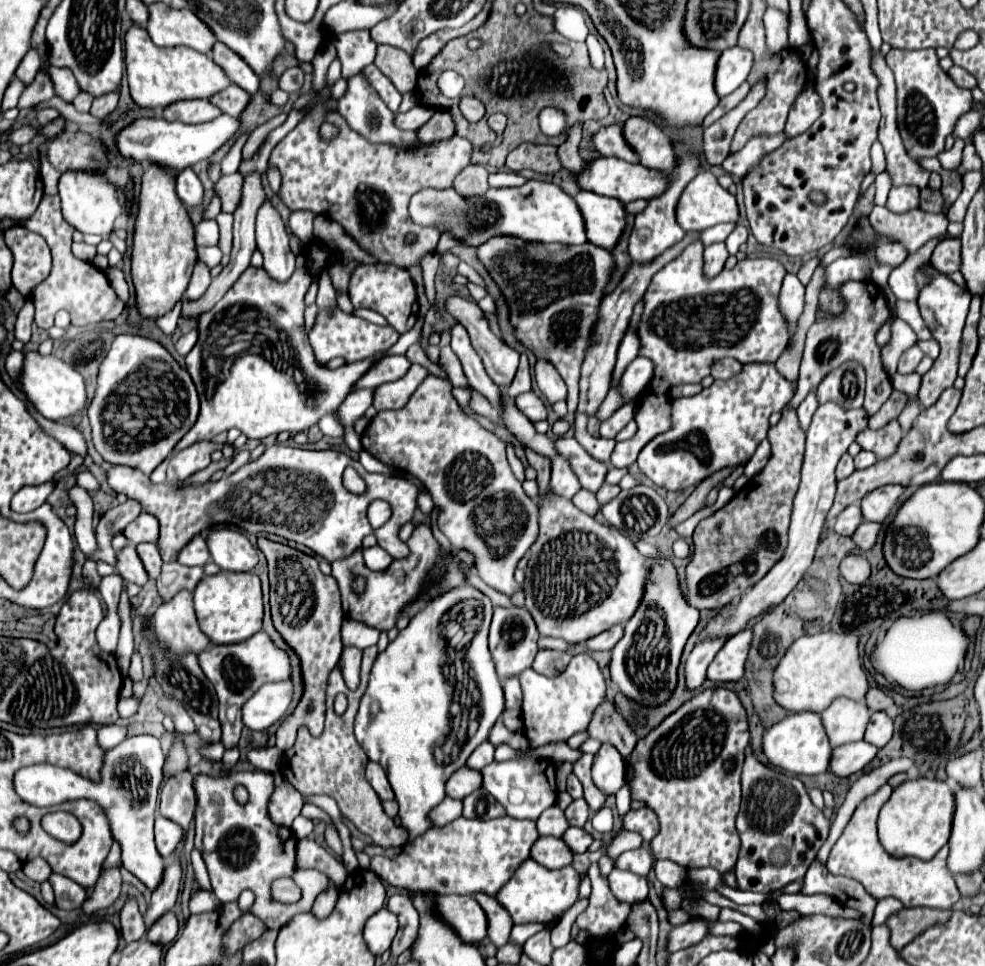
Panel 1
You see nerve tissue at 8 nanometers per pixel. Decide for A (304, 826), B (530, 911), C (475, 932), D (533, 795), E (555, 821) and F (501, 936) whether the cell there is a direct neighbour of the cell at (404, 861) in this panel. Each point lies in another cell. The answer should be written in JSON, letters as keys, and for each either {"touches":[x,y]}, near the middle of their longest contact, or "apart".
{"A":"apart","B":{"touches":[511,877]},"C":{"touches":[454,894]},"D":{"touches":[520,818]},"E":{"touches":[536,828]},"F":{"touches":[484,893]}}

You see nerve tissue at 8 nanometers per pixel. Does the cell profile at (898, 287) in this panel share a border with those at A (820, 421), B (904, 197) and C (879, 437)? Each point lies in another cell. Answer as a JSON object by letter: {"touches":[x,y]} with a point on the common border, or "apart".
{"A":"apart","B":"apart","C":"apart"}

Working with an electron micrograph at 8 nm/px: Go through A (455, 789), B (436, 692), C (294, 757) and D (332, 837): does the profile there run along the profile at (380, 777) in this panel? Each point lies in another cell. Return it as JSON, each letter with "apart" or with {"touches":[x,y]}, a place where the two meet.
{"A":"apart","B":{"touches":[386,776]},"C":{"touches":[370,783]},"D":"apart"}

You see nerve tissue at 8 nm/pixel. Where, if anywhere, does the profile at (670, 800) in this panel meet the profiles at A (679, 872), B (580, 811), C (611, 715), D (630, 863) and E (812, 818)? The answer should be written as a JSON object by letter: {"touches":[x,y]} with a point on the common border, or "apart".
{"A":{"touches":[672,861]},"B":"apart","C":{"touches":[634,748]},"D":{"touches":[651,853]},"E":{"touches":[739,806]}}

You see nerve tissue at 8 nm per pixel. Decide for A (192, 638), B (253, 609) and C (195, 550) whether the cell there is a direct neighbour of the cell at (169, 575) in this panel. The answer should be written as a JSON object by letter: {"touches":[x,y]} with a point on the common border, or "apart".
{"A":{"touches":[178,592]},"B":{"touches":[198,583]},"C":{"touches":[188,565]}}

